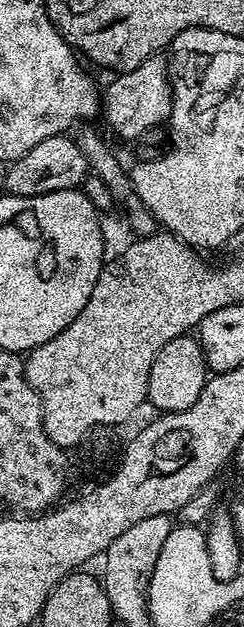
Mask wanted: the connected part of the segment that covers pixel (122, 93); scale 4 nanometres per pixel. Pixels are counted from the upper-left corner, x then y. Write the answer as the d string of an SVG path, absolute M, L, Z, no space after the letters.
M160 54L151 56L143 65L120 72L109 88L103 91L103 119L121 139L134 141L147 129L160 127L166 122L173 108L173 89L169 64Z

